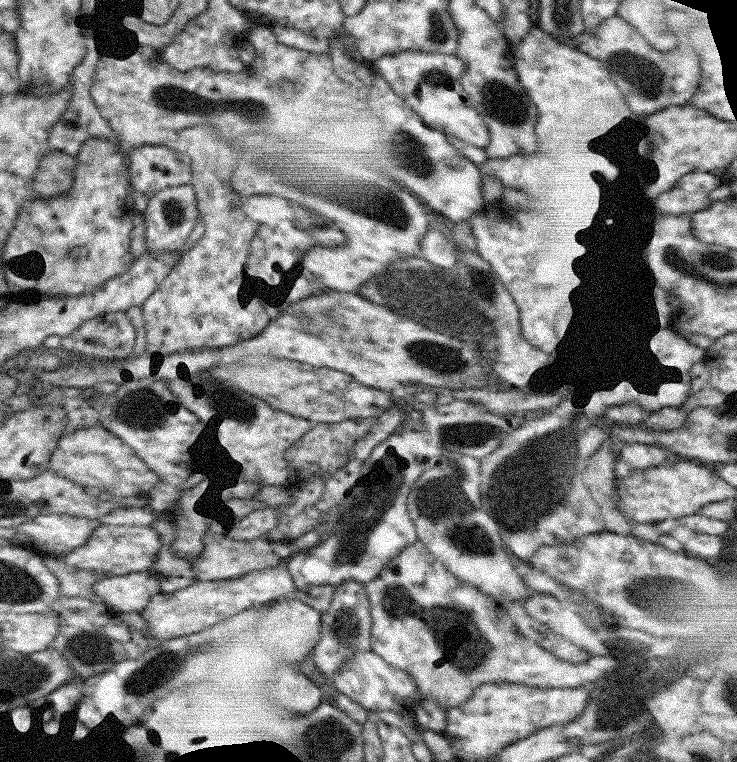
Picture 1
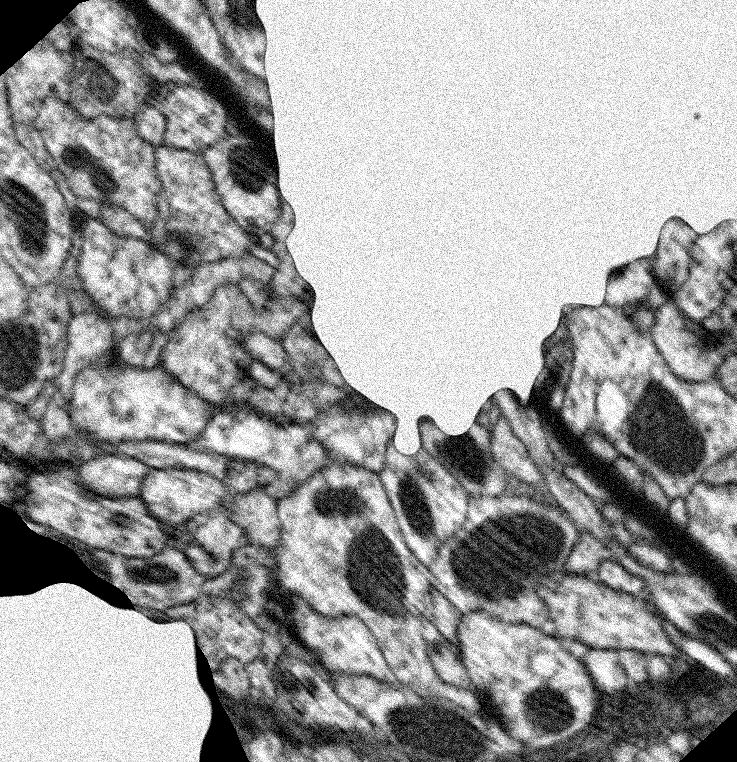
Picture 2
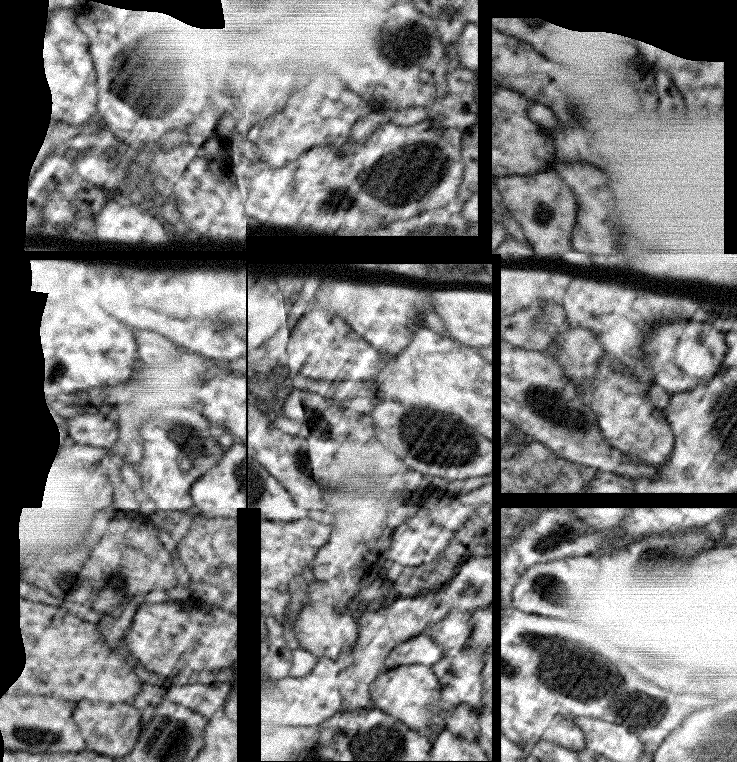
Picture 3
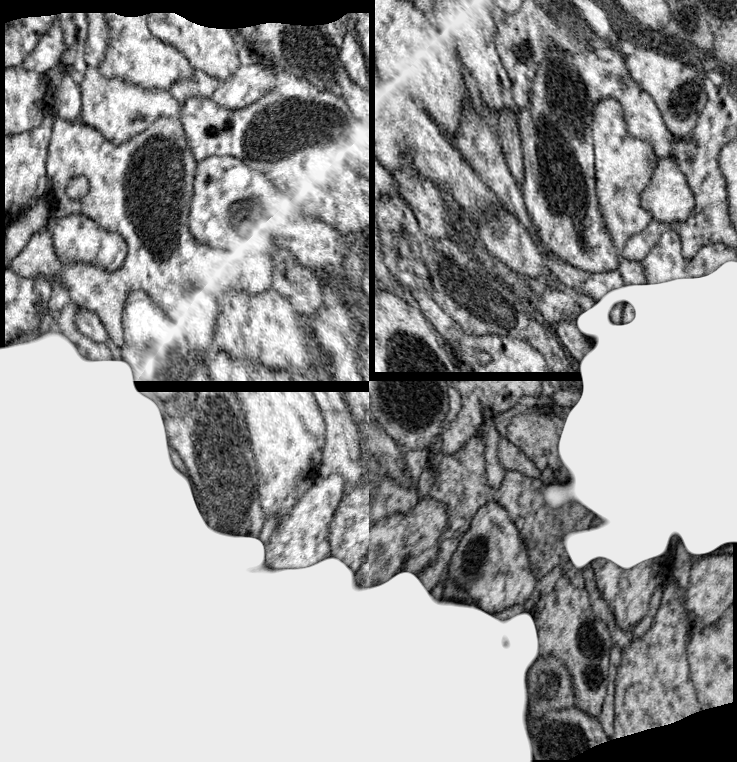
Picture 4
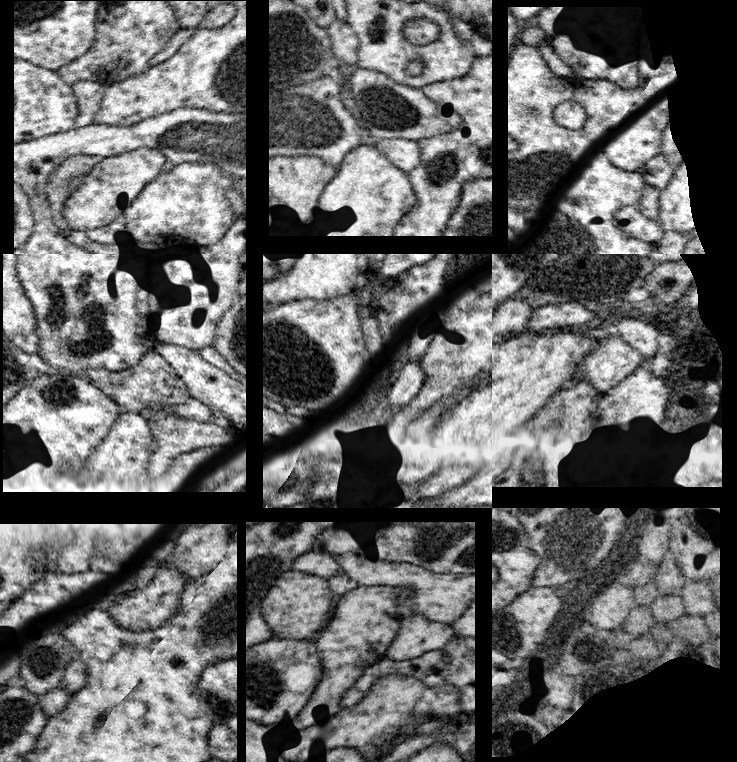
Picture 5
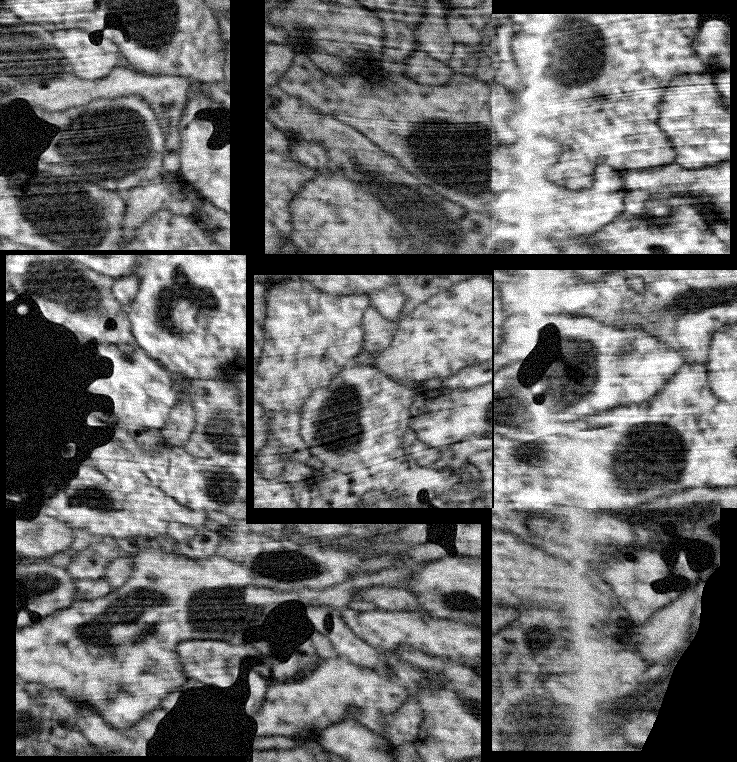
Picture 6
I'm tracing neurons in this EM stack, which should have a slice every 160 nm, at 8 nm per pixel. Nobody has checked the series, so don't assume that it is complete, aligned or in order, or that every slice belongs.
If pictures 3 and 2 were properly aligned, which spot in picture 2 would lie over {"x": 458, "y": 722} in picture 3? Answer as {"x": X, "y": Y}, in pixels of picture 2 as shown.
{"x": 212, "y": 545}

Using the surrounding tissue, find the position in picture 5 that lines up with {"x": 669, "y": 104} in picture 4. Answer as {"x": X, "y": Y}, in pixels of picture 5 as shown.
{"x": 505, "y": 621}

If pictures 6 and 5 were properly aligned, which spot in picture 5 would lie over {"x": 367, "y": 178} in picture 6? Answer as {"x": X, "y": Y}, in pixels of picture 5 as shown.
{"x": 209, "y": 140}

